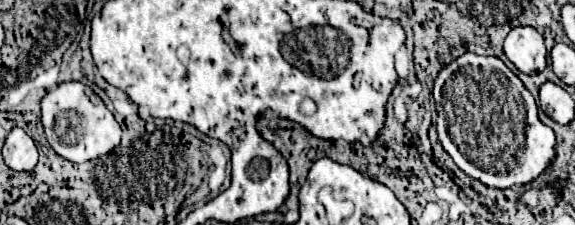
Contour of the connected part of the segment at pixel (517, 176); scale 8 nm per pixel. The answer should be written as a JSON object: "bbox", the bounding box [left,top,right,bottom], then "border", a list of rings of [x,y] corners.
{"bbox":[432,52,556,190],"border":[[[464,52],[462,56],[454,58],[438,72],[432,96],[436,100],[438,112],[438,138],[444,150],[452,156],[460,170],[484,182],[486,186],[500,190],[510,186],[524,186],[530,180],[538,178],[556,156],[554,132],[538,120],[538,106],[532,94],[524,88],[522,80],[496,56],[478,56]]]}

